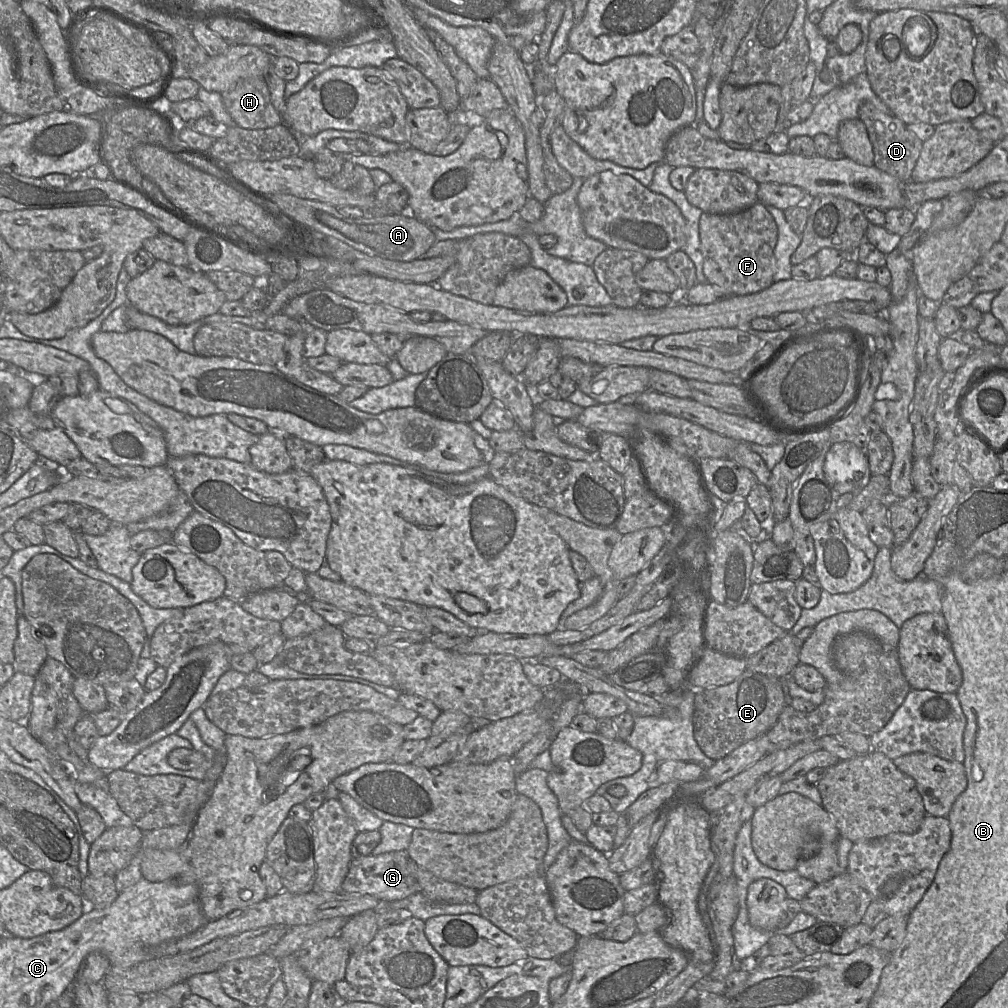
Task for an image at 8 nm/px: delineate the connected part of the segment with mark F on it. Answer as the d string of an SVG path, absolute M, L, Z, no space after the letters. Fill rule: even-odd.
M757 202L730 214L703 212L699 219L700 250L706 281L731 295L759 292L774 283L778 229L767 206Z

